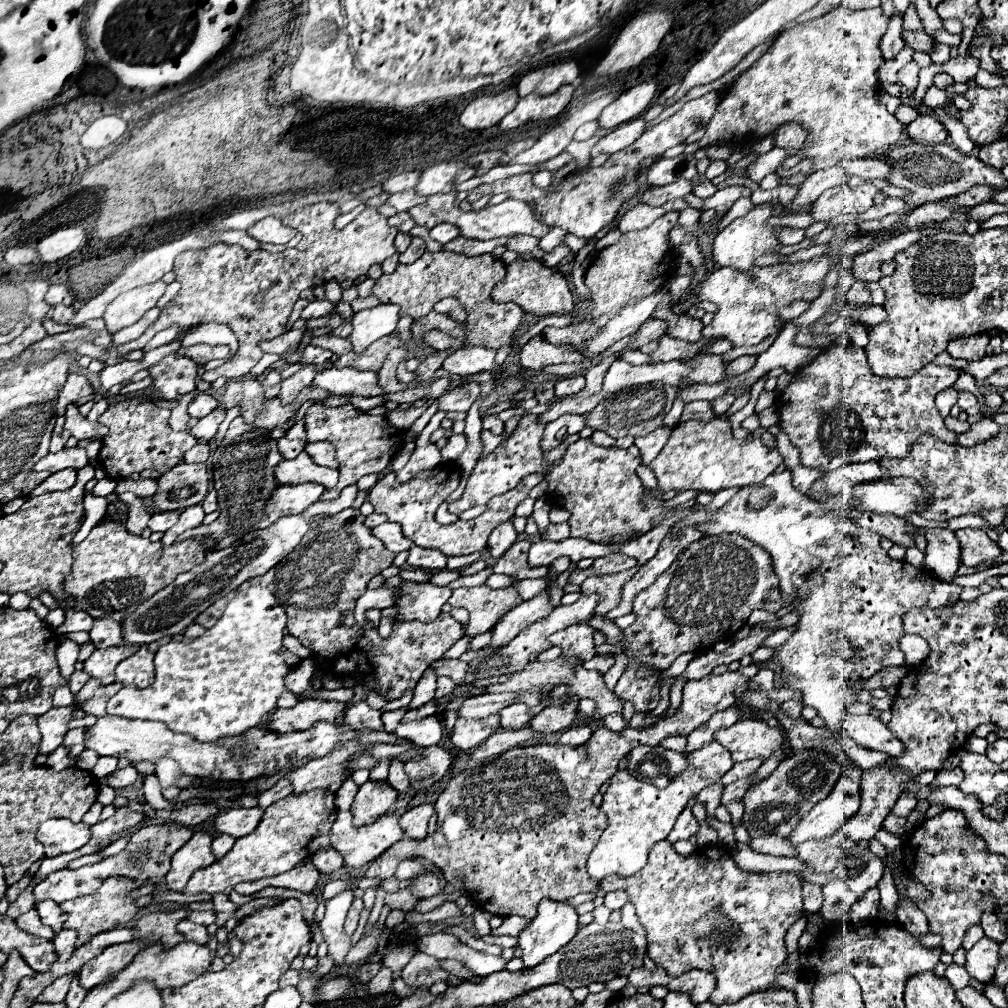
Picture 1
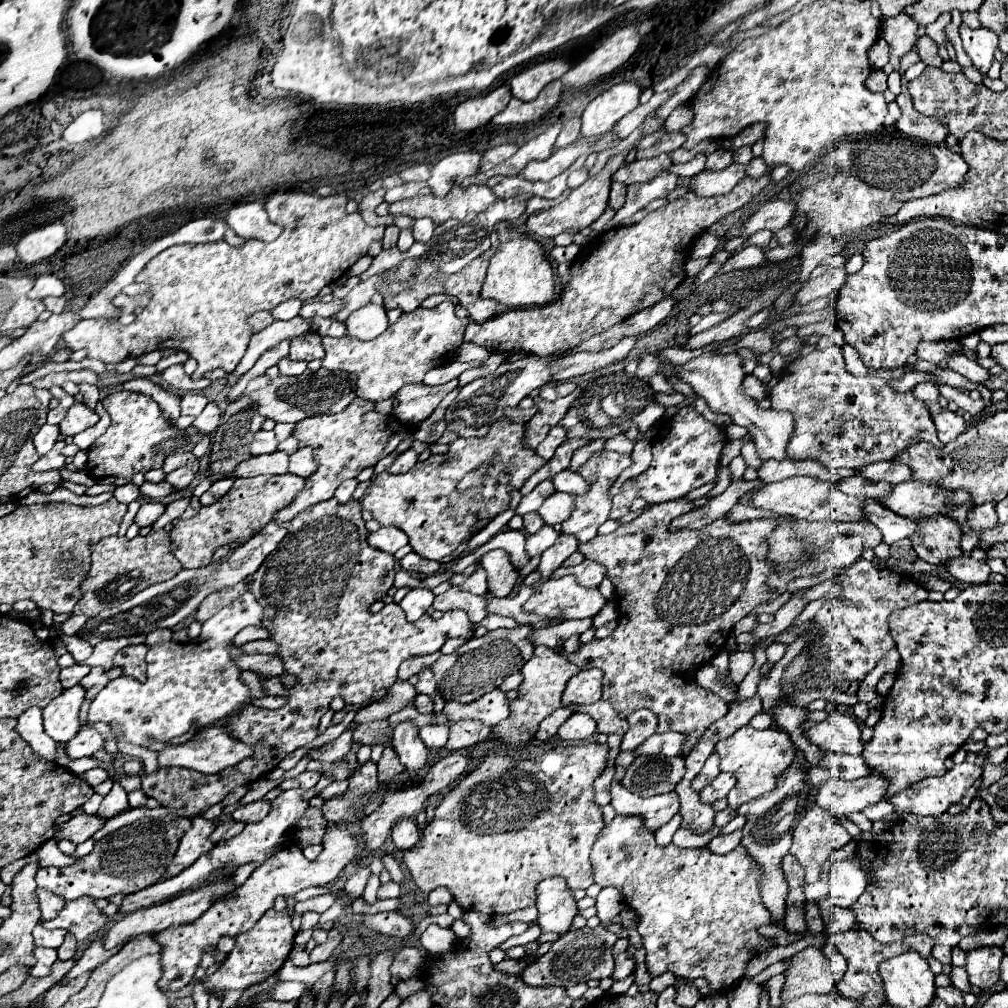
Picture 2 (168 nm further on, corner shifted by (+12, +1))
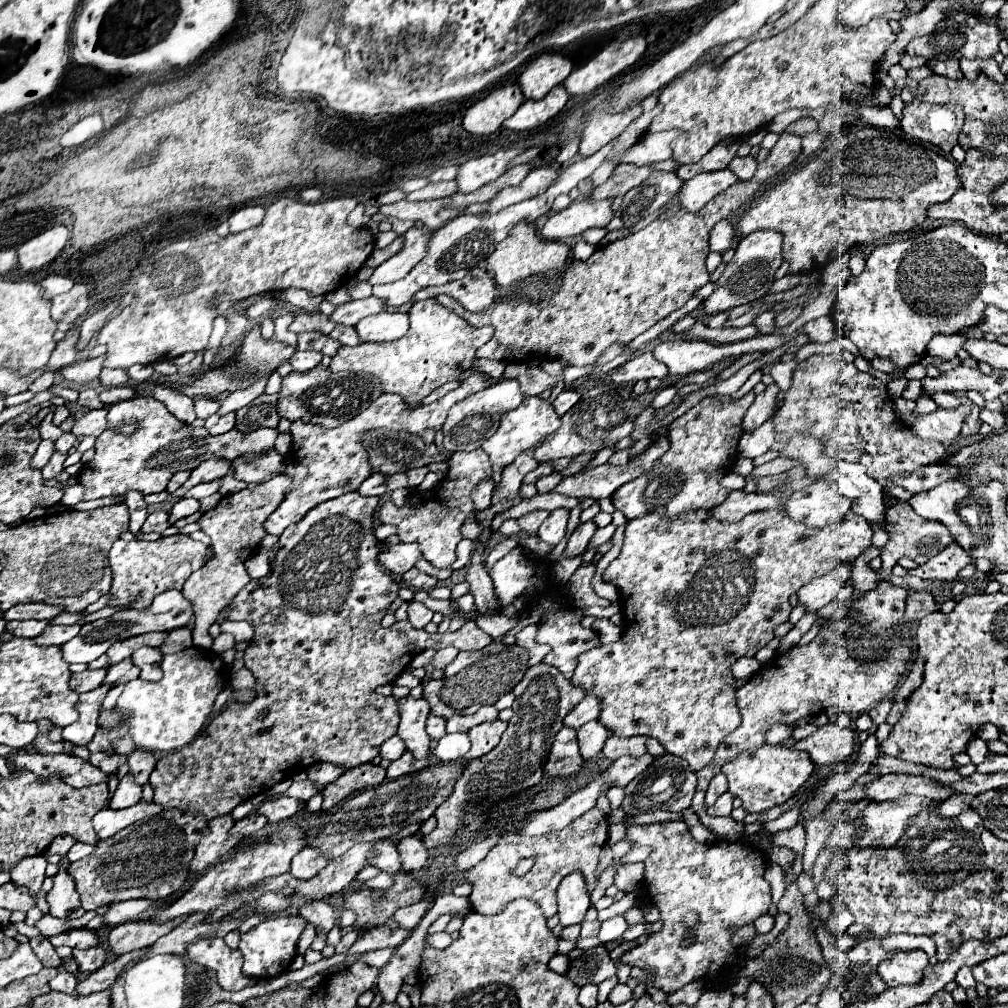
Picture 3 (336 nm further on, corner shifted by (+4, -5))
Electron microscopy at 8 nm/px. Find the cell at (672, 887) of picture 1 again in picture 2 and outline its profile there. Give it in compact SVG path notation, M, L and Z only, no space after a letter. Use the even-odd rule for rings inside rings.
M616 815L614 821L602 829L590 859L594 865L594 883L620 889L626 903L640 915L638 933L644 939L646 967L652 977L672 971L686 981L702 977L712 991L726 991L742 979L746 965L756 955L758 947L768 943L768 939L758 935L760 925L772 923L758 887L758 875L762 871L742 845L726 855L714 855L708 847L680 849L674 843L660 847L656 845L654 831L644 829L642 817Z

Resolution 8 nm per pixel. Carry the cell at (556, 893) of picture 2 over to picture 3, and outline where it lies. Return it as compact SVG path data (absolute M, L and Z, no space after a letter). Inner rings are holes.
M570 873L562 879L556 889L556 899L562 927L578 925L584 921L584 915L590 907L590 895L584 889L584 879L580 873Z

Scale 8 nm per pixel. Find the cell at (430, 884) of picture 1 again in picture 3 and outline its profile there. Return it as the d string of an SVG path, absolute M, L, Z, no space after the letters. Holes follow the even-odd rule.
M390 841L378 843L376 849L374 849L374 853L372 853L372 857L368 859L368 865L376 865L378 869L388 871L388 873L400 871L400 859L398 859L396 845L390 843Z

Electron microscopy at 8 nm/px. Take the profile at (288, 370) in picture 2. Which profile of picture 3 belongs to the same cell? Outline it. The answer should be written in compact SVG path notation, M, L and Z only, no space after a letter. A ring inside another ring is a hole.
M296 351L296 353L290 357L292 369L294 369L296 373L306 373L306 371L314 369L320 361L322 361L322 357L320 357L320 353L316 353L316 351Z

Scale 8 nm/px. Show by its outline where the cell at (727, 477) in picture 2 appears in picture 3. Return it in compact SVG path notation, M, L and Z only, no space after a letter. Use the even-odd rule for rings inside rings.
M728 473L728 475L724 475L724 477L722 477L720 485L722 485L722 487L728 487L728 489L744 489L746 479L744 479L744 477L740 477L738 473Z

